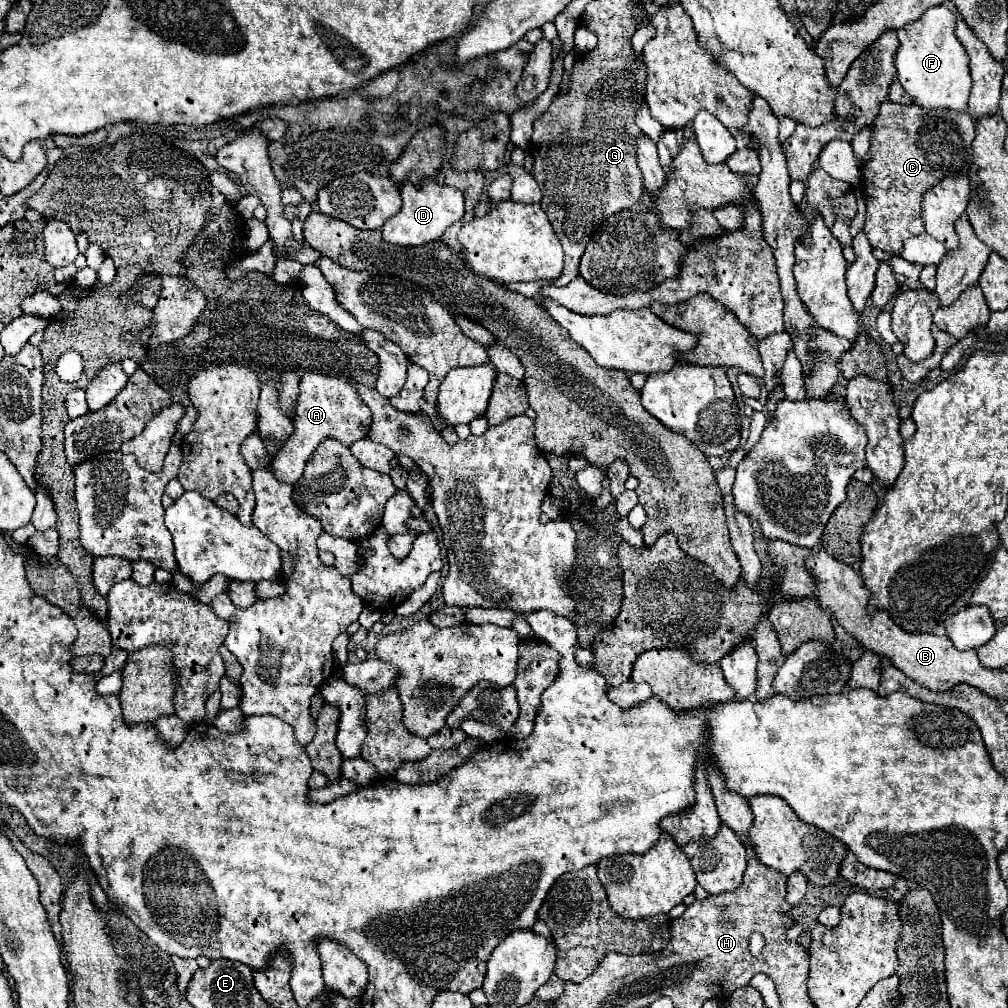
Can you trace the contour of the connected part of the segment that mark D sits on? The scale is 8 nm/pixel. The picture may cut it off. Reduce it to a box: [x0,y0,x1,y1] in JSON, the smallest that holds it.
[382,180,464,246]

